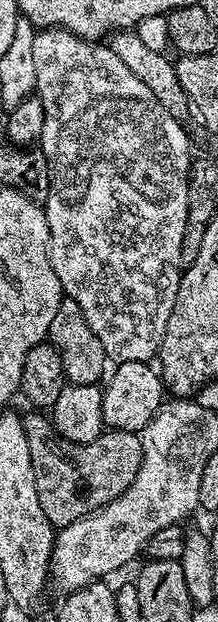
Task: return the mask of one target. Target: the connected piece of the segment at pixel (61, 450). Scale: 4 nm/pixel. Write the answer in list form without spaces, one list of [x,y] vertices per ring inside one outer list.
[[[38,410],[25,413],[22,416],[22,425],[24,434],[28,438],[28,450],[32,454],[32,474],[36,474],[36,495],[40,497],[40,506],[44,510],[44,515],[55,529],[68,526],[90,512],[105,508],[108,502],[112,502],[117,496],[124,494],[128,486],[132,486],[140,470],[142,437],[139,433],[106,430],[96,438],[96,442],[73,444],[70,440],[63,440],[54,430],[53,419]]]

